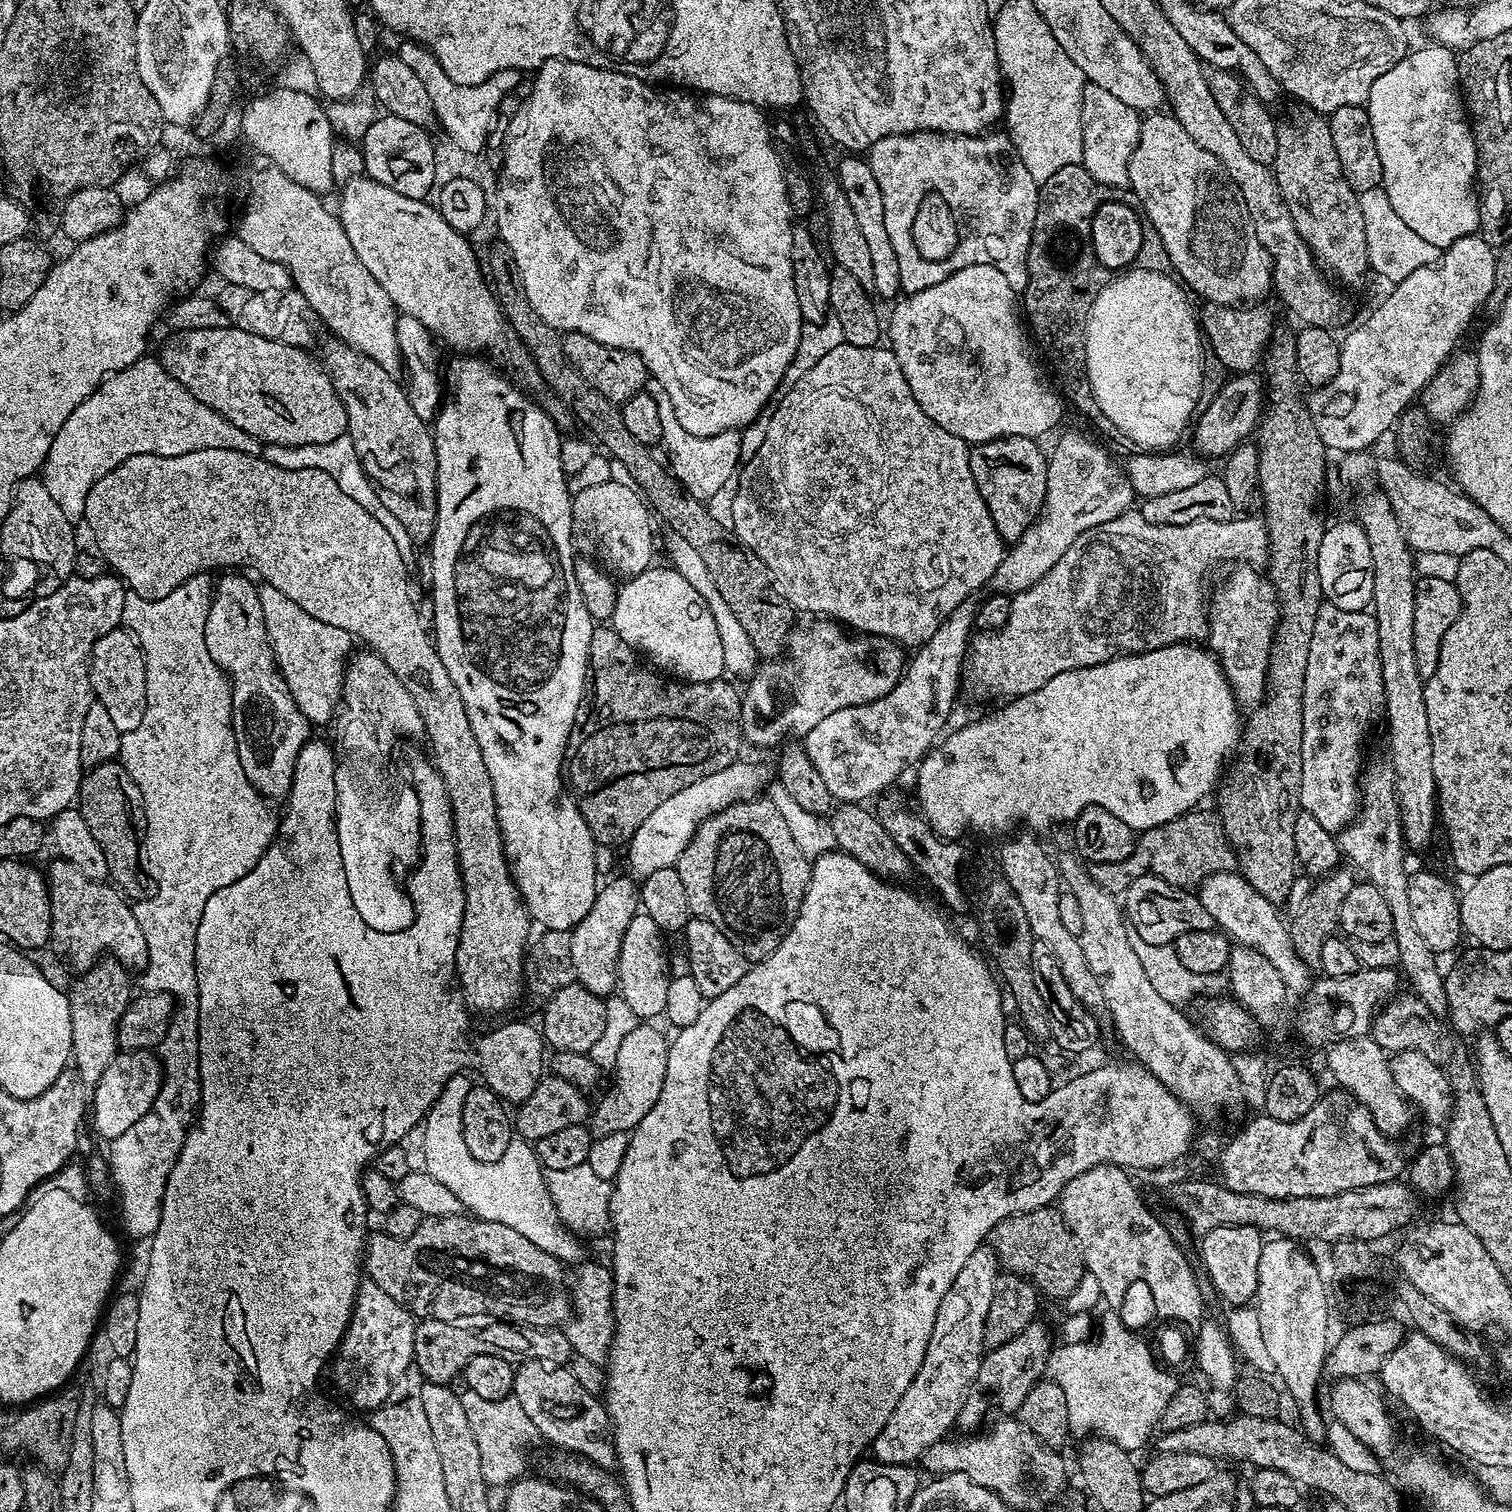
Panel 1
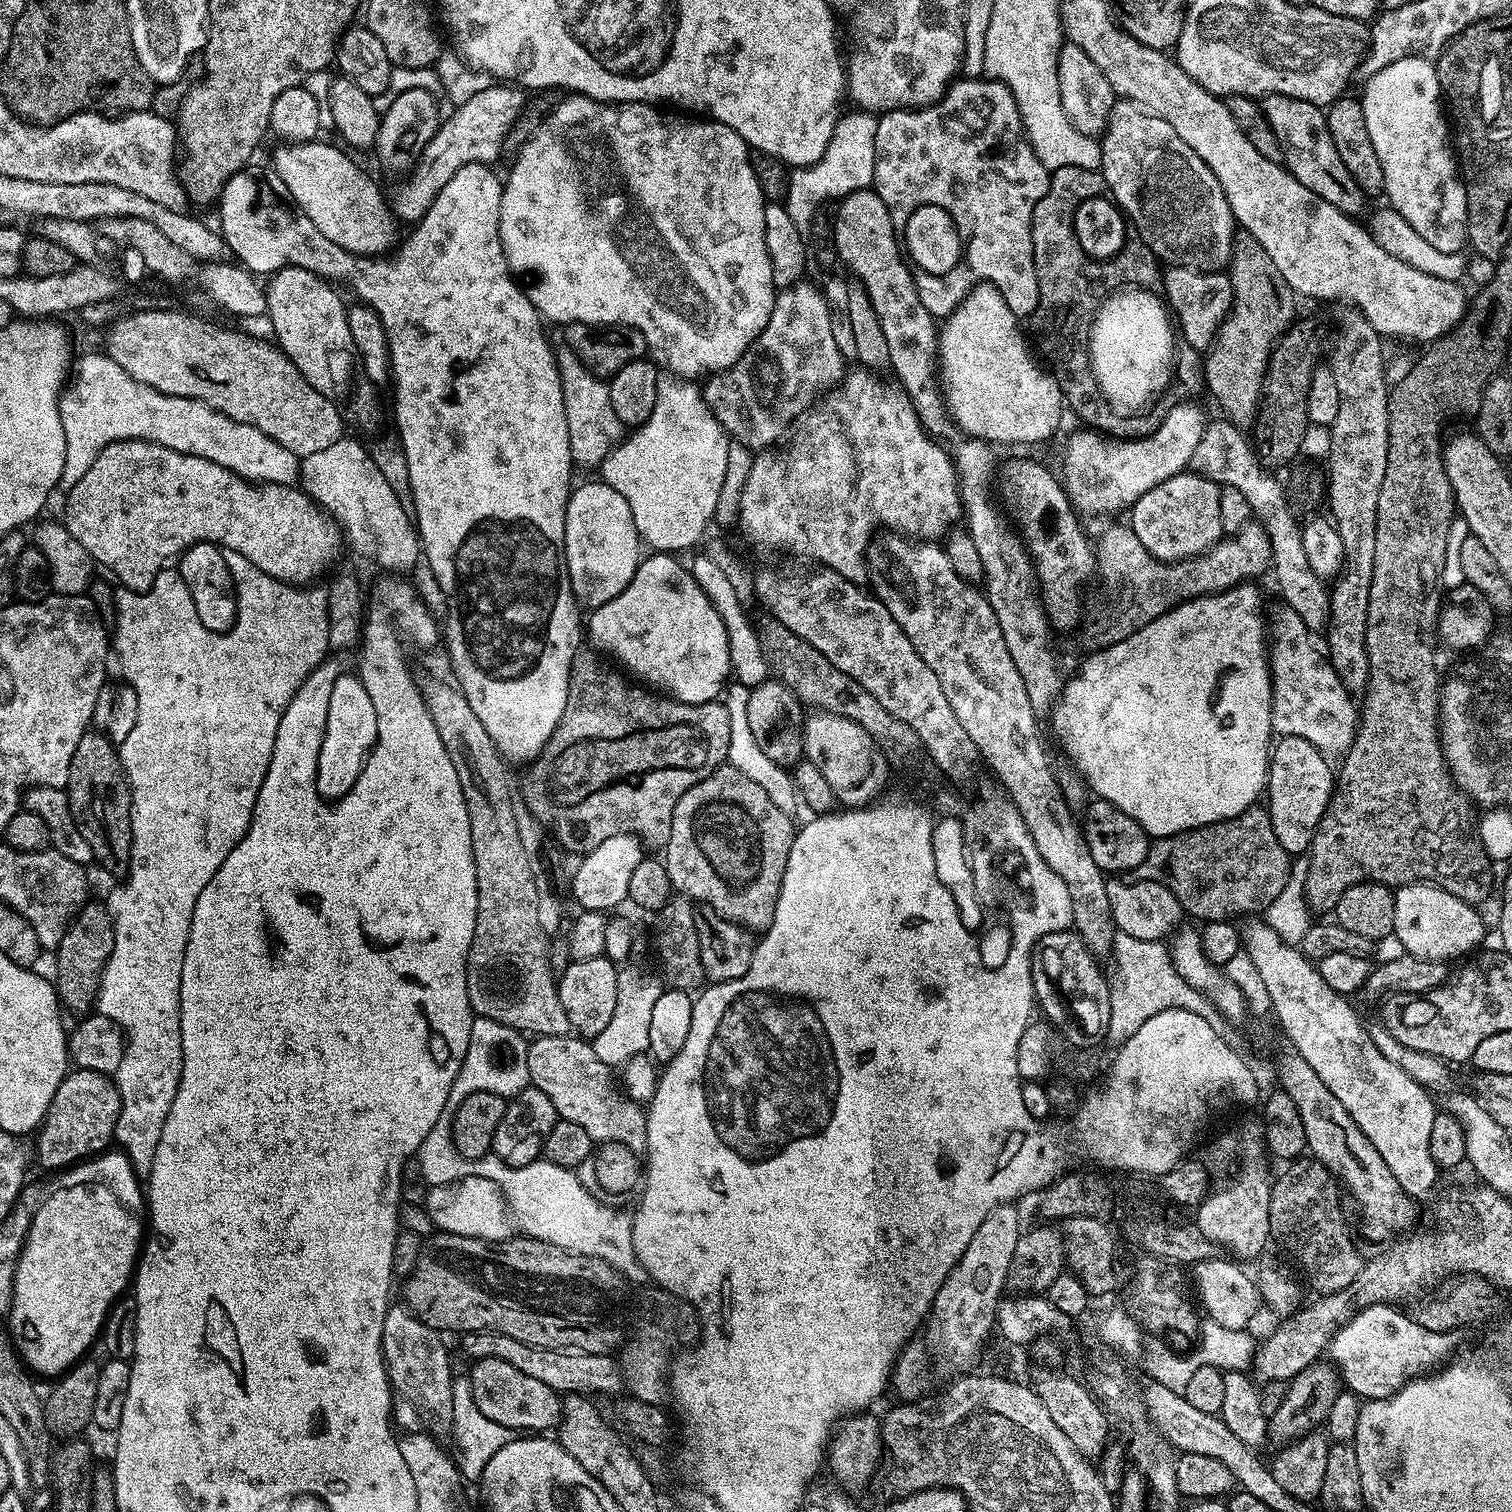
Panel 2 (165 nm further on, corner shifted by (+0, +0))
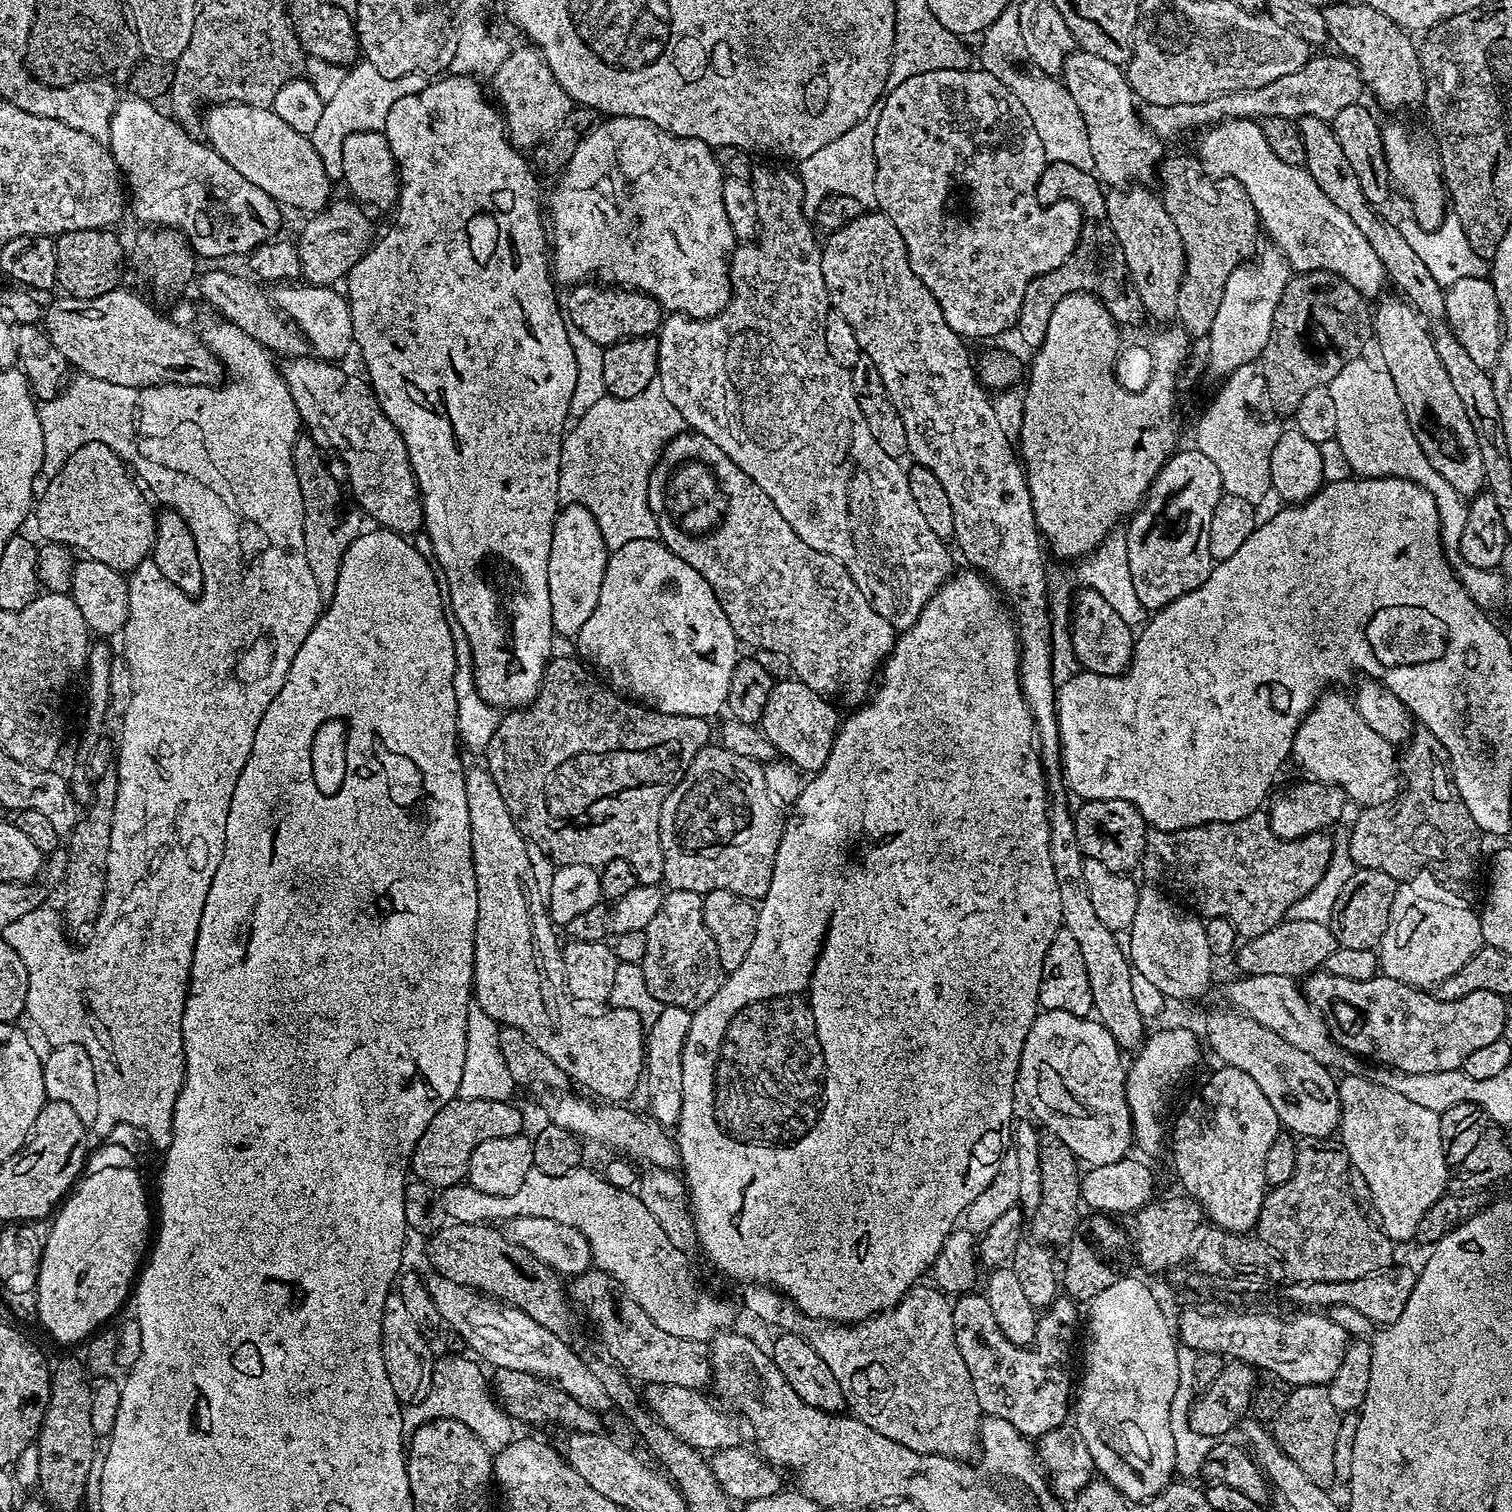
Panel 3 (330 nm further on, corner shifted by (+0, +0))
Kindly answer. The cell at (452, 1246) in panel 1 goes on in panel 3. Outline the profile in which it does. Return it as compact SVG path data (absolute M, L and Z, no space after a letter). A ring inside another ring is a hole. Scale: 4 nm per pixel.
M591 1266L580 1275L573 1275L570 1296L584 1307L589 1322L596 1327L596 1336L605 1348L607 1359L618 1364L633 1381L699 1389L700 1383L709 1379L709 1345L702 1340L681 1340L674 1334L666 1334L609 1272Z

